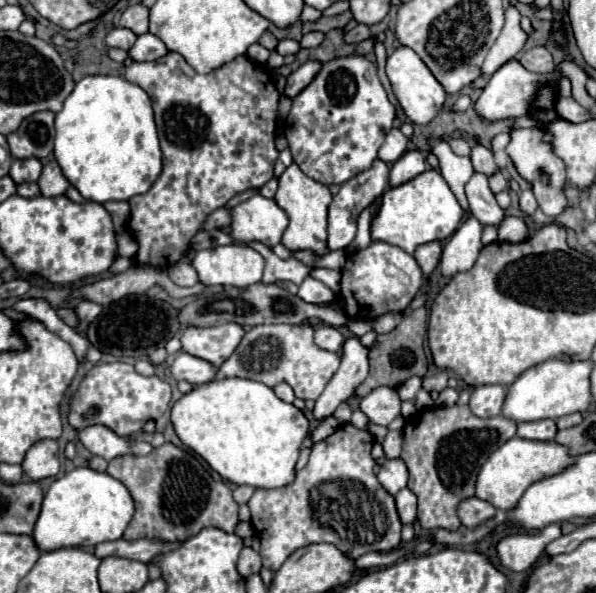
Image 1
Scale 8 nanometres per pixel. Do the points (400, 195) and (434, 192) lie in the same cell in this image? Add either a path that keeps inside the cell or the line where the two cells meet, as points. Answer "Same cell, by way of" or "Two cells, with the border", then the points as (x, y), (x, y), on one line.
Same cell, by way of (419, 199)

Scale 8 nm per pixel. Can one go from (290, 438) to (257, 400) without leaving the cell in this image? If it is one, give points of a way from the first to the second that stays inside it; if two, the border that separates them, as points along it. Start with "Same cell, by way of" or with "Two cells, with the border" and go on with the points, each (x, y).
Same cell, by way of (269, 422)

